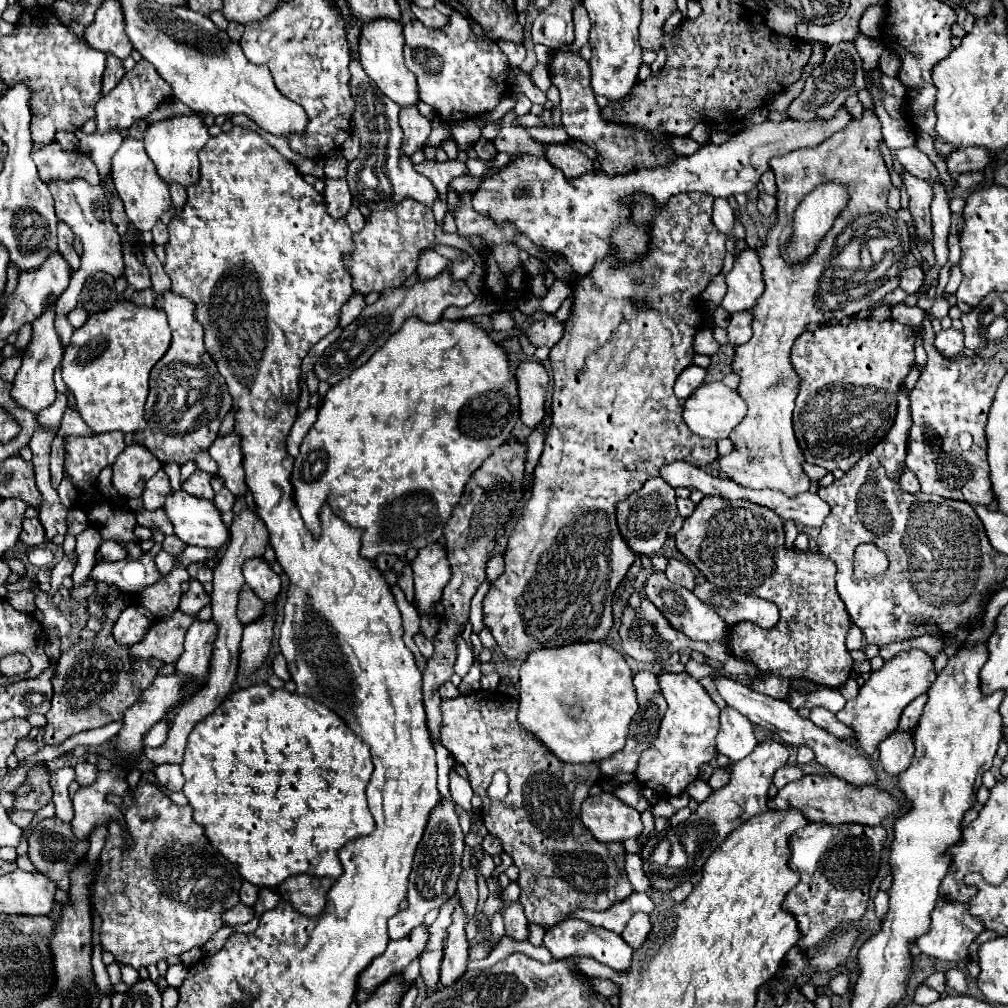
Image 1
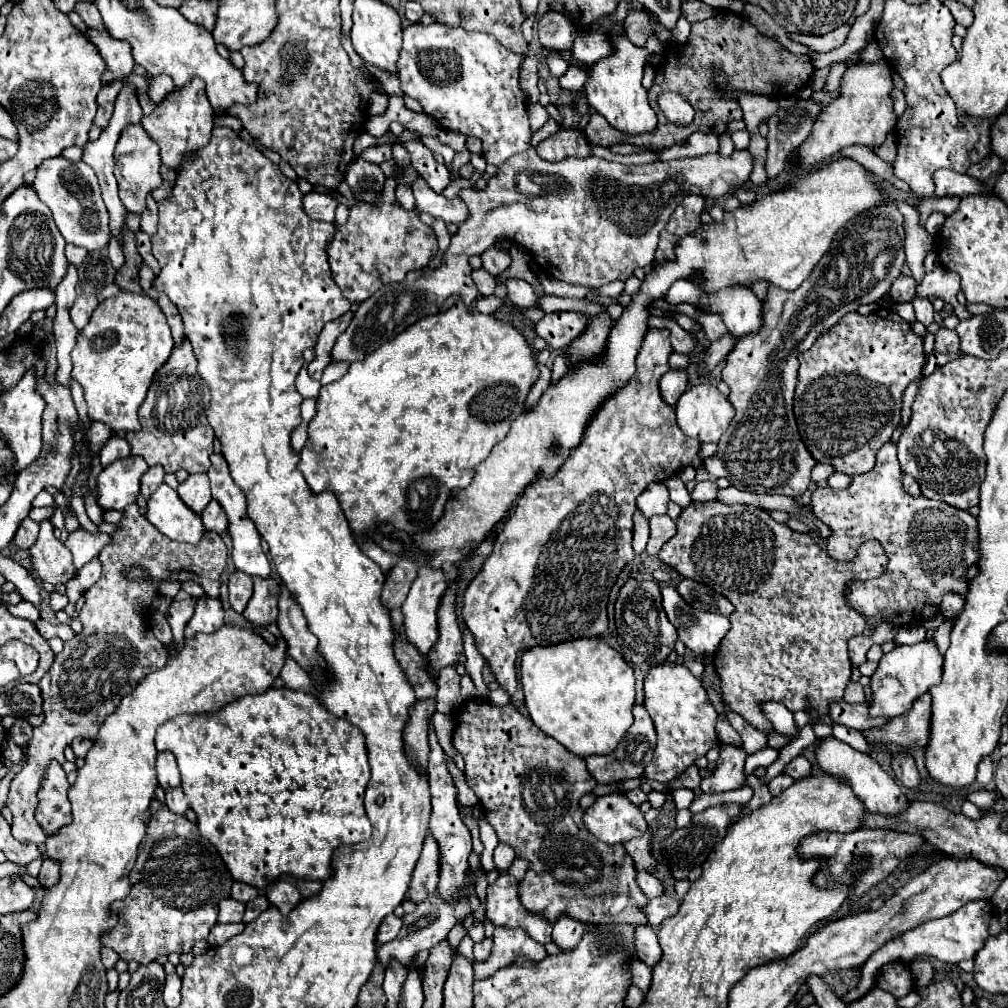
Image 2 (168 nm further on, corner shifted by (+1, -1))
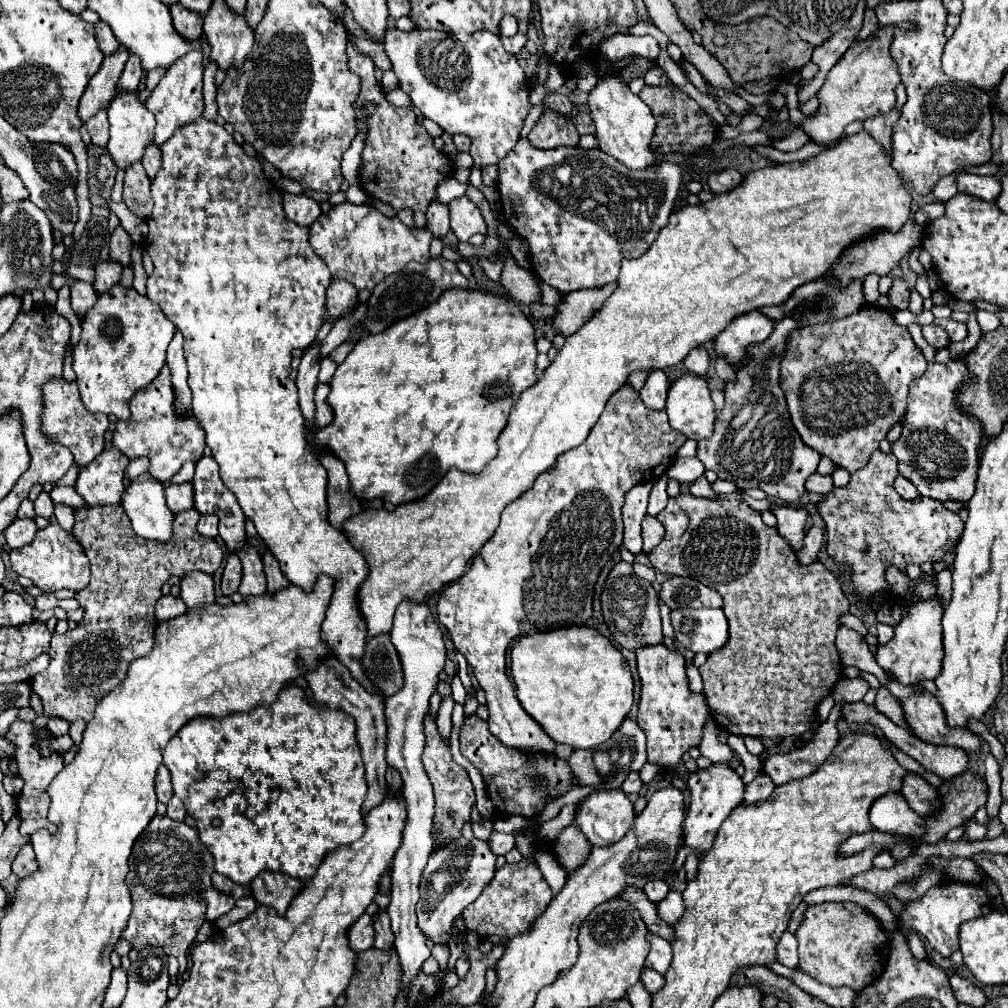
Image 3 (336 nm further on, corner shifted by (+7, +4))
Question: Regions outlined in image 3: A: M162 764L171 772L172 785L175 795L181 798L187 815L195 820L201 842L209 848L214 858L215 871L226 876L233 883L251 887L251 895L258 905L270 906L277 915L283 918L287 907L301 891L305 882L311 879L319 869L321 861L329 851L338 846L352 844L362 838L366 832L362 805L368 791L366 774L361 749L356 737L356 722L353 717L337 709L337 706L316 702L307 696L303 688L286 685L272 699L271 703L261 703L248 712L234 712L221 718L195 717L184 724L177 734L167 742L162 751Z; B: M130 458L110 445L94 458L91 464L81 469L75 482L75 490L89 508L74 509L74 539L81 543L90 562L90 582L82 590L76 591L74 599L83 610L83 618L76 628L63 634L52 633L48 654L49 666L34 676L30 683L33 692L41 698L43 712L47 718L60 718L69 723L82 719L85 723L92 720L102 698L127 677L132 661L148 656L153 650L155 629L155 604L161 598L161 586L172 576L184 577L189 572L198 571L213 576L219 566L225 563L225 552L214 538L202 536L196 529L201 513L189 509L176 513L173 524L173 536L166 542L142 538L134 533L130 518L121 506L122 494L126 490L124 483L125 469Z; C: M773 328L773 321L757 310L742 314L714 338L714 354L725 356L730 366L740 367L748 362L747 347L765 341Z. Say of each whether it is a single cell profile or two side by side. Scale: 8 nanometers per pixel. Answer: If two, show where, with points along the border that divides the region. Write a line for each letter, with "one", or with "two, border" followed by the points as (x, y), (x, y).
A: two, border (304, 882), (282, 871), (265, 869), (250, 884)
B: two, border (120, 503), (104, 505), (89, 507)
C: one

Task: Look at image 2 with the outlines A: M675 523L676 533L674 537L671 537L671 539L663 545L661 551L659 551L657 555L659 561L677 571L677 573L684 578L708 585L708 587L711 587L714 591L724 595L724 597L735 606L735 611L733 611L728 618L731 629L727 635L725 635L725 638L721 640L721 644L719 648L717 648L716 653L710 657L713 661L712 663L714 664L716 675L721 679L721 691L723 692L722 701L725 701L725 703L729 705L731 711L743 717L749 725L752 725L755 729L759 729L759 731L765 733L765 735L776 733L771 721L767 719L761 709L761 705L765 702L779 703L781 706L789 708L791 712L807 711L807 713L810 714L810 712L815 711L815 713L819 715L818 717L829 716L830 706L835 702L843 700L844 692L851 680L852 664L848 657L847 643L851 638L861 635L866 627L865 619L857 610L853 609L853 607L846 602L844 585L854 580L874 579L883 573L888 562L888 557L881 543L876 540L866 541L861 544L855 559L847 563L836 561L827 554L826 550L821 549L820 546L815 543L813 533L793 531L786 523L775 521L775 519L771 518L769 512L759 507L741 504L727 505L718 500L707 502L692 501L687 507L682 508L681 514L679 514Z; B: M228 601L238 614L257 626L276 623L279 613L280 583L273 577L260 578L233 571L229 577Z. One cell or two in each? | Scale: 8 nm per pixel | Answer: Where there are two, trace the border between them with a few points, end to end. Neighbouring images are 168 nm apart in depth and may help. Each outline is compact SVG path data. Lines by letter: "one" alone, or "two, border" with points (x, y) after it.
A: one
B: two, border (252, 576), (252, 594), (242, 613)

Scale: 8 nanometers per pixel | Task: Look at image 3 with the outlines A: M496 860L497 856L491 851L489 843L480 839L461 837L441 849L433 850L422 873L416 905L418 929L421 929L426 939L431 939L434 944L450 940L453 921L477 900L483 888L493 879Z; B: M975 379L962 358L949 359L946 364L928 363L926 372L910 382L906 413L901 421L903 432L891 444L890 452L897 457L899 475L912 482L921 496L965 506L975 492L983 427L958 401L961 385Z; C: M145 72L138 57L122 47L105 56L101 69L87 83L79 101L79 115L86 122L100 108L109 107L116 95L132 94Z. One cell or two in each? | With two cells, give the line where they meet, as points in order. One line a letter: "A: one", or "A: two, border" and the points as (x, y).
A: one
B: one
C: two, border (130, 53), (117, 78), (114, 90), (115, 95)

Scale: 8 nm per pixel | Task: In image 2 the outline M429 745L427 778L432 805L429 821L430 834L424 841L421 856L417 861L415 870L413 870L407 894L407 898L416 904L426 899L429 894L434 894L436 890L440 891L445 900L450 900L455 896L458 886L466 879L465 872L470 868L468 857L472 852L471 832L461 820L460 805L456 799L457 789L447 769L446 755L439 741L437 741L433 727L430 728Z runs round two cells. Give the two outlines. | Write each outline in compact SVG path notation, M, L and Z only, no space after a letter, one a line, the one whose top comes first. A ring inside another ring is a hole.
M433 727L429 733L430 753L428 759L428 787L431 792L431 815L430 815L430 834L435 838L435 842L439 846L439 881L437 890L440 891L445 900L450 900L456 894L458 886L466 879L465 872L470 865L468 857L472 852L471 848L471 832L463 823L460 814L460 805L457 801L457 789L453 784L448 767L445 763L446 755L444 750L437 741L437 737Z
M428 834L409 884L407 898L416 904L434 894L439 881L439 846Z

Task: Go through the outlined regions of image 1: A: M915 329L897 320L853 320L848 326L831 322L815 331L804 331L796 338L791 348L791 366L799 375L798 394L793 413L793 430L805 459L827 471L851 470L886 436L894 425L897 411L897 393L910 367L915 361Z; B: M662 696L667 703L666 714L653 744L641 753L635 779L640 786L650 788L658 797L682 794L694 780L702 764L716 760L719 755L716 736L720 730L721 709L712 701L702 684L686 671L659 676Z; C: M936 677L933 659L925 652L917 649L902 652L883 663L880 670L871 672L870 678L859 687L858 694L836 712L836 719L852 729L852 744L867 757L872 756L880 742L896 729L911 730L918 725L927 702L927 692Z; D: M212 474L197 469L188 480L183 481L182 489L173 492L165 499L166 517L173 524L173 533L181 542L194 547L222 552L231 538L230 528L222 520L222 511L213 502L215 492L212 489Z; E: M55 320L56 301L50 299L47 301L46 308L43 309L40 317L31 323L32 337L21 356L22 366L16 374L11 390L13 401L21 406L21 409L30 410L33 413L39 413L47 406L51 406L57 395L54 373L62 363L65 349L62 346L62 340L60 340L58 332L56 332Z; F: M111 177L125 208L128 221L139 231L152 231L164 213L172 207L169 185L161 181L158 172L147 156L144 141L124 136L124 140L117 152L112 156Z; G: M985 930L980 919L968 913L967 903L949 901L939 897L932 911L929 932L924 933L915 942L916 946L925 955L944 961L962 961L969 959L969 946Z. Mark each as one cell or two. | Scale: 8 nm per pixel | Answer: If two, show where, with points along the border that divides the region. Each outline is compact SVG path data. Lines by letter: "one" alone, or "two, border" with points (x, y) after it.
A: one
B: one
C: two, border (926, 694), (920, 694), (902, 711), (897, 725), (898, 728)
D: two, border (182, 489), (196, 496), (212, 500)
E: one
F: one
G: one

